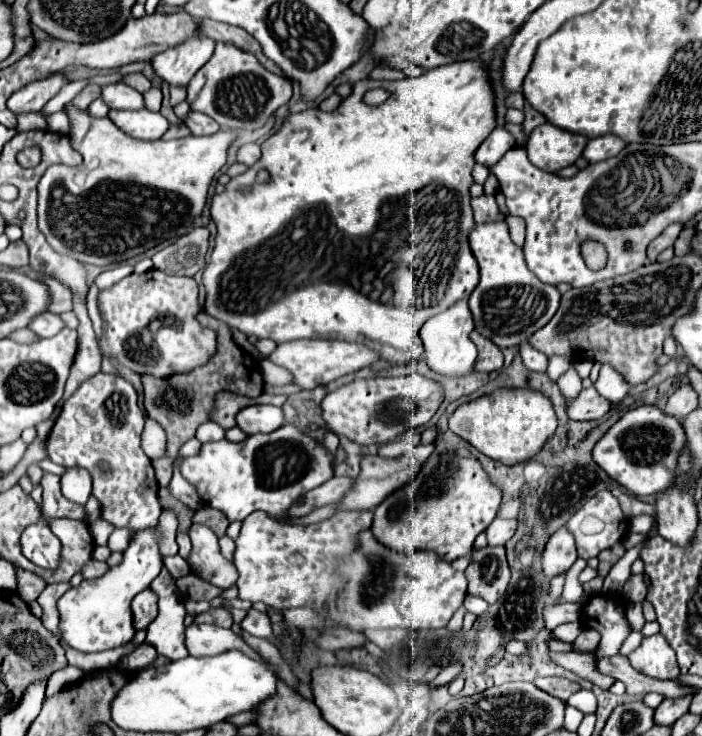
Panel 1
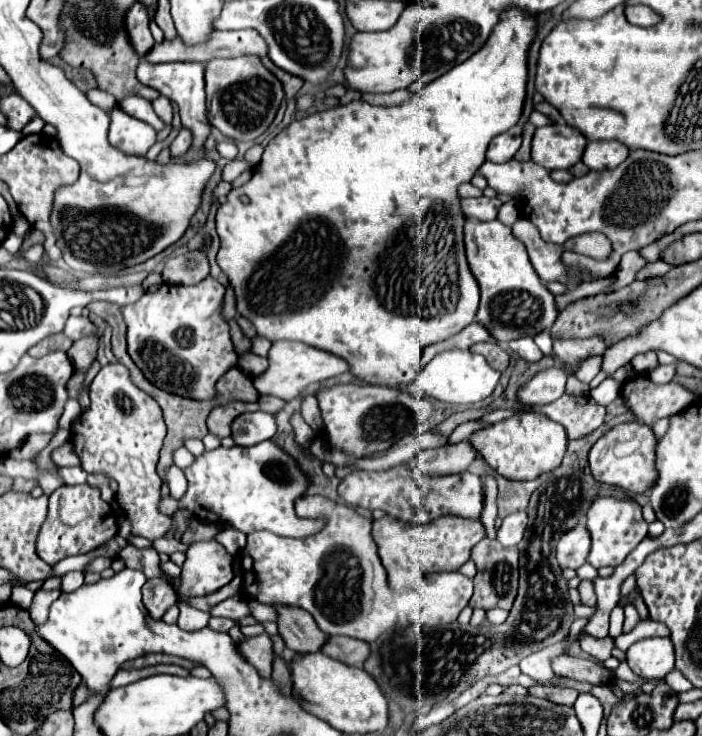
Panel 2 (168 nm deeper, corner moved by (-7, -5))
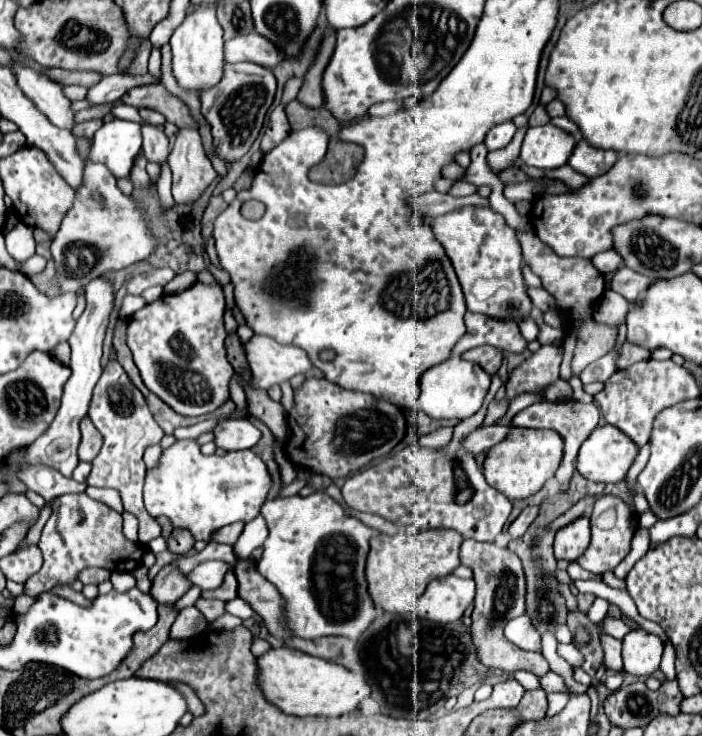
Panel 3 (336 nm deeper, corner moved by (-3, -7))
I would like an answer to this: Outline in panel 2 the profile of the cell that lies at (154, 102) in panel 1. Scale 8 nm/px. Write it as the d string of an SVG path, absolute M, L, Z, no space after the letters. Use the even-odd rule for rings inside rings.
M163 95L159 99L153 101L153 109L155 113L165 121L165 123L171 123L171 101L165 99Z

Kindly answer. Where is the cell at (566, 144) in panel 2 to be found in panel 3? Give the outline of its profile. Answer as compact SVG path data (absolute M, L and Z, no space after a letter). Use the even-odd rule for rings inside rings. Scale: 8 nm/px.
M555 125L529 127L521 145L521 161L531 167L539 167L543 171L557 169L567 163L573 153L575 137L557 129Z

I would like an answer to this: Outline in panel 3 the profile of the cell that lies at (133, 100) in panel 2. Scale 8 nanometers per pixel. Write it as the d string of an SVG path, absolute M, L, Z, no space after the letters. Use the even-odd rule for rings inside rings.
M143 125L143 151L147 161L155 161L159 165L167 163L169 157L169 143L163 131L155 129L153 125Z

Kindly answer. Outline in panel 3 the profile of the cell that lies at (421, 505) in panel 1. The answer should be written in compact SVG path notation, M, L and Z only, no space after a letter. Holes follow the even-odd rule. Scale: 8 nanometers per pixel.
M429 529L417 535L401 531L397 535L373 537L365 567L367 589L373 597L373 603L383 613L413 613L427 583L453 573L453 569L459 565L461 543L463 537L457 531L447 529Z

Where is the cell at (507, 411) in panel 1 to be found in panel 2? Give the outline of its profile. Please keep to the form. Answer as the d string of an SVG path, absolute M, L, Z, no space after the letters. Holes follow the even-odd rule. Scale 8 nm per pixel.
M527 411L475 431L469 437L469 441L475 449L479 449L479 453L491 469L495 469L499 475L511 481L535 479L541 473L555 469L561 463L563 453L567 449L567 433L561 427L561 423L553 423L551 419L545 419L545 415Z

